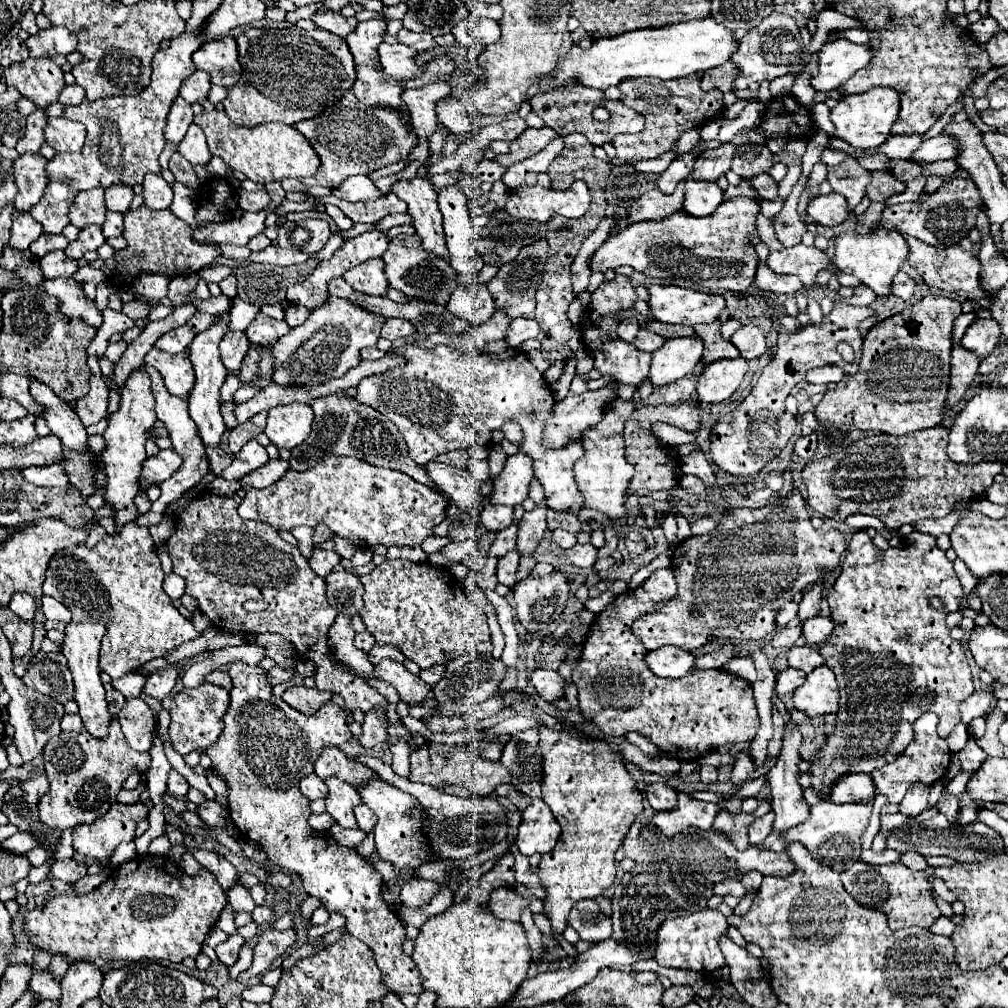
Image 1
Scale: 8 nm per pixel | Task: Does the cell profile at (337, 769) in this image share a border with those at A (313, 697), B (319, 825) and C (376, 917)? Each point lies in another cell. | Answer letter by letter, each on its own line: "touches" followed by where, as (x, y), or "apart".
A: apart
B: apart
C: touches (320, 755)

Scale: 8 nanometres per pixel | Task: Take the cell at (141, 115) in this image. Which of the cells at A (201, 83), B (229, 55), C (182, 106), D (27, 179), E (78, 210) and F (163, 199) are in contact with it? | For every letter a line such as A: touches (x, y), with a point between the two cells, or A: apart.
A: touches (184, 80)
B: touches (194, 52)
C: touches (166, 119)
D: touches (44, 189)
E: touches (76, 197)
F: touches (150, 173)

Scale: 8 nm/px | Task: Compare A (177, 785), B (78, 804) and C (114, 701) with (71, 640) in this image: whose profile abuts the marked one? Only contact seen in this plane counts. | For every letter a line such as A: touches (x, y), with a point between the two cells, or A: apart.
A: apart
B: touches (96, 737)
C: touches (107, 704)

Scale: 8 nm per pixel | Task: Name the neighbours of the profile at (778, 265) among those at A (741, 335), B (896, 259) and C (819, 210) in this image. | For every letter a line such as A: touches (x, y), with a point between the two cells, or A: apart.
A: apart
B: touches (834, 265)
C: apart

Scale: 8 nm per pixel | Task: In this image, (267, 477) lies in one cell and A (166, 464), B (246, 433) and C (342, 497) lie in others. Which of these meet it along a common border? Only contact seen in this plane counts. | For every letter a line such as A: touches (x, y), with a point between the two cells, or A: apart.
A: apart
B: apart
C: touches (269, 484)

